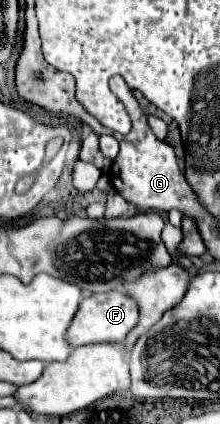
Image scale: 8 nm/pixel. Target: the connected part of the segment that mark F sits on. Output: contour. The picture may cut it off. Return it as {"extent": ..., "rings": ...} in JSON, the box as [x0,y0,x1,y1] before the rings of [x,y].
{"extent":[68,291,140,347],"rings":[[[108,291],[108,293],[94,293],[80,303],[76,317],[72,319],[72,327],[68,329],[68,341],[74,347],[88,345],[88,343],[118,343],[124,341],[126,335],[136,327],[140,317],[138,303],[128,297],[124,291]]]}

